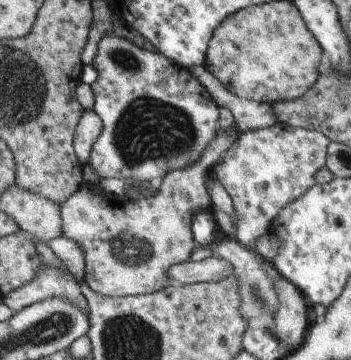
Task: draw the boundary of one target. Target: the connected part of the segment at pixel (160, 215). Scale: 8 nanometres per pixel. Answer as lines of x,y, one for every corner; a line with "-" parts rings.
234,127
230,135
219,129
217,137
210,143
201,159
188,168
173,170
159,183
159,192
150,198
130,201
122,197
106,196
98,185
84,183
61,207
61,235
70,243
77,244
85,258
85,277
87,287
105,297
127,297
151,294
168,285
165,272
174,265
189,262
196,249
191,231
193,215
201,210
212,209
211,198
207,191
207,173
228,152
235,143
240,131

